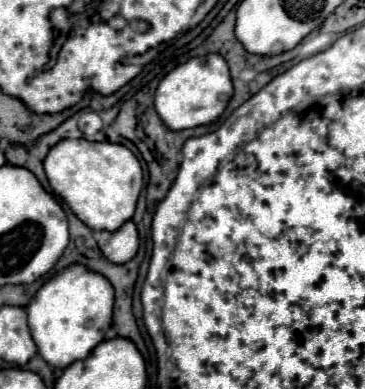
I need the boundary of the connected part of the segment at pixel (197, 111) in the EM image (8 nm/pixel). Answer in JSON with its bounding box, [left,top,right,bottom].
[155,54,233,130]

